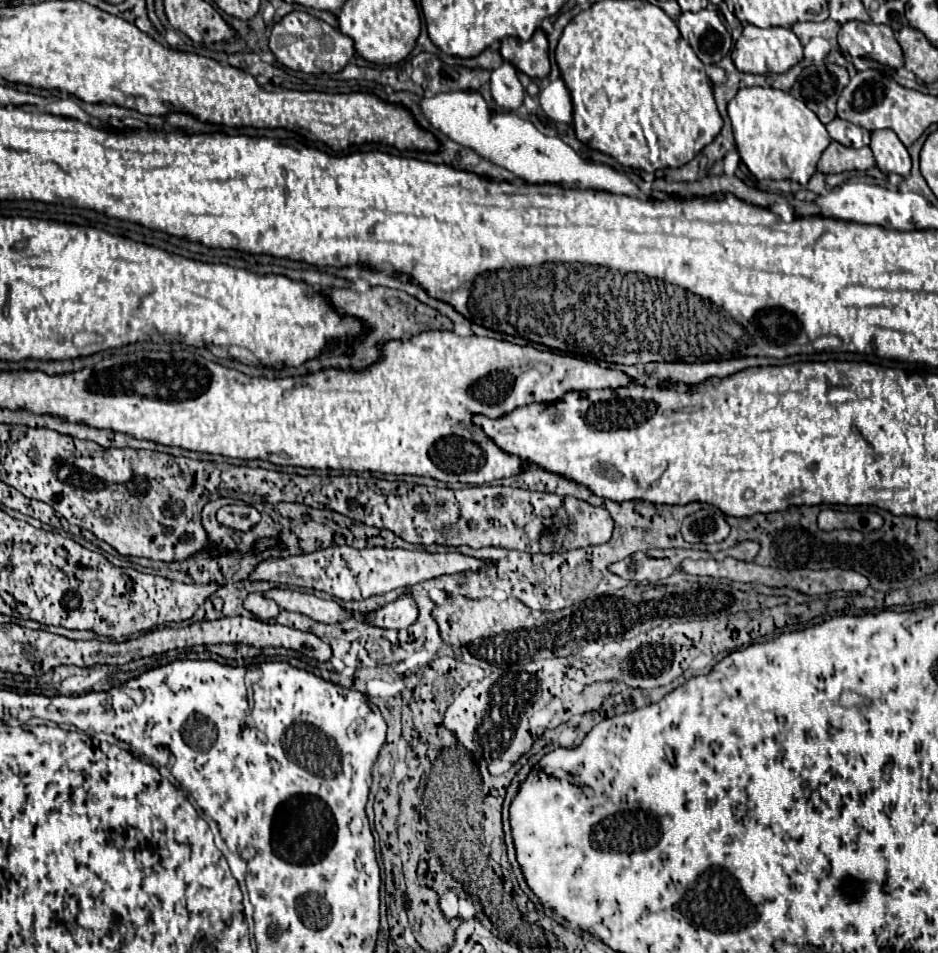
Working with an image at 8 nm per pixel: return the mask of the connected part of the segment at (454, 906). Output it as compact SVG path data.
M447 891L441 899L439 899L439 909L441 909L441 915L445 919L455 919L457 917L457 911L459 911L459 903L457 903L457 895L453 891Z

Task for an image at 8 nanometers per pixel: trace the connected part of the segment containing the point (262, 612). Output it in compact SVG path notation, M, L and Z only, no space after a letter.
M251 593L251 595L245 599L245 607L247 607L249 611L253 611L253 615L257 615L259 619L265 619L265 621L269 621L269 619L273 619L273 617L279 615L277 603L275 603L273 599L263 597L261 593Z

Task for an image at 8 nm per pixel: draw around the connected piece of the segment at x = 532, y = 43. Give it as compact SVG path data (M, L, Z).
M537 29L529 41L515 37L501 39L501 57L529 77L547 77L551 69L549 43L541 29Z

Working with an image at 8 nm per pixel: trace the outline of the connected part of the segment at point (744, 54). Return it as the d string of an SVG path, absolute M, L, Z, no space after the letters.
M745 25L741 37L737 39L731 51L731 59L741 73L765 73L765 75L785 73L787 69L791 69L795 63L803 59L803 47L791 29L785 29L785 27L761 29L755 25Z

